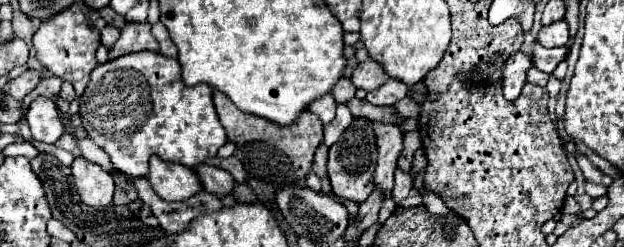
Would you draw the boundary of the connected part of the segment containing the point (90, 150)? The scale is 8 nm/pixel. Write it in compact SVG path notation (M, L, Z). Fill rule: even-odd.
M76 139L76 145L80 147L80 153L82 153L84 159L100 165L102 169L108 169L108 173L116 171L114 165L112 165L112 161L110 161L110 157L104 153L104 149L98 147L92 139Z

